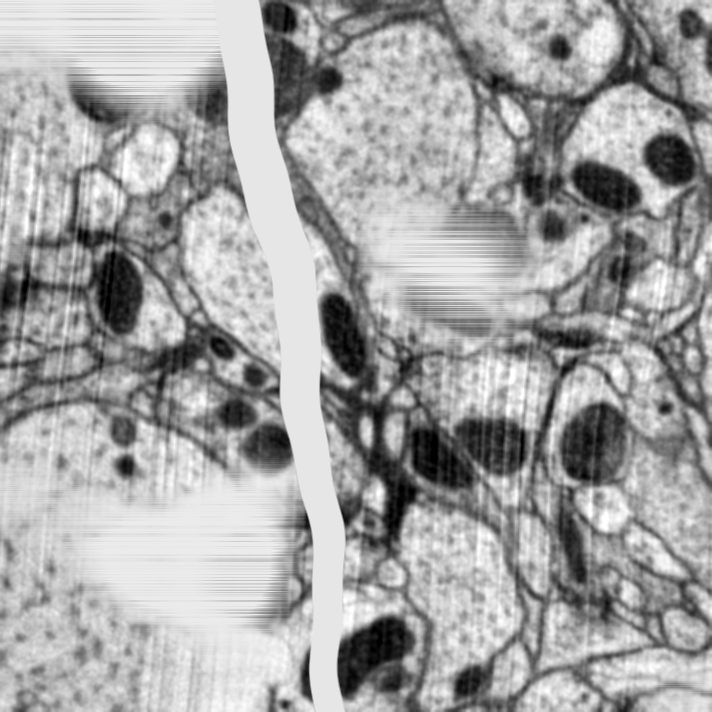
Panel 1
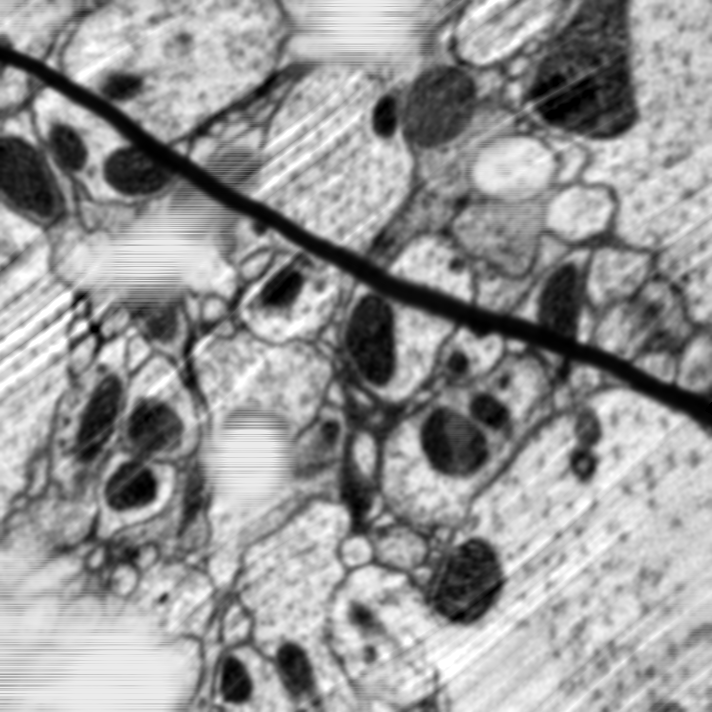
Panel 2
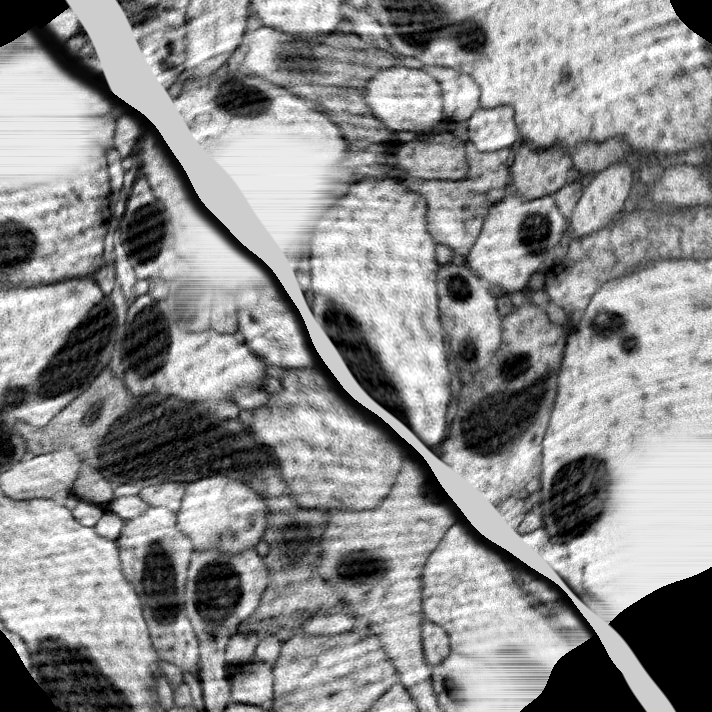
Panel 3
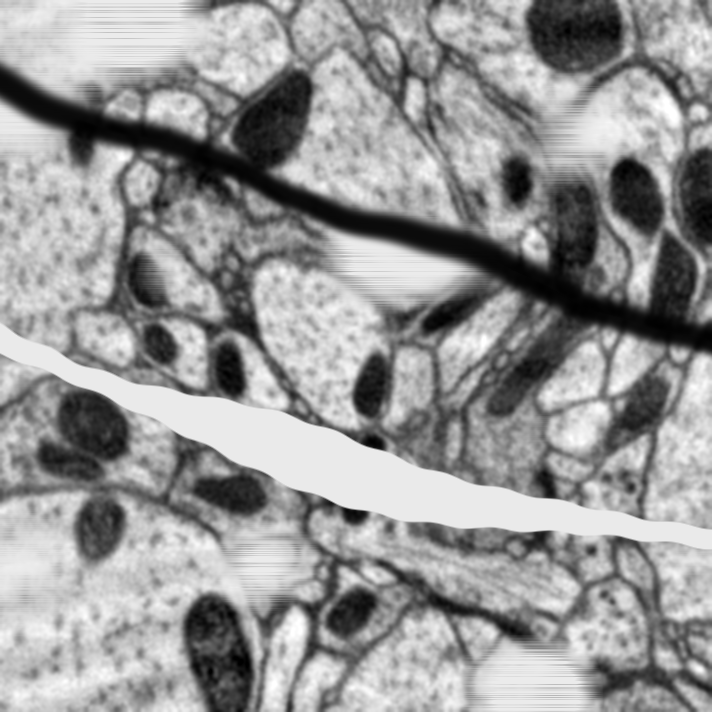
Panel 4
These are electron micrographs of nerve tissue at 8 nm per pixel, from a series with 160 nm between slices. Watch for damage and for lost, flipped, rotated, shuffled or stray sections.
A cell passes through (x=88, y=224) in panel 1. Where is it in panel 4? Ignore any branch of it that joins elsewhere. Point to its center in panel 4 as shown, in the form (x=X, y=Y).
(x=139, y=184)

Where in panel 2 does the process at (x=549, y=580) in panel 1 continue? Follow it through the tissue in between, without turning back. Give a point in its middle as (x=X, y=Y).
(x=245, y=508)

